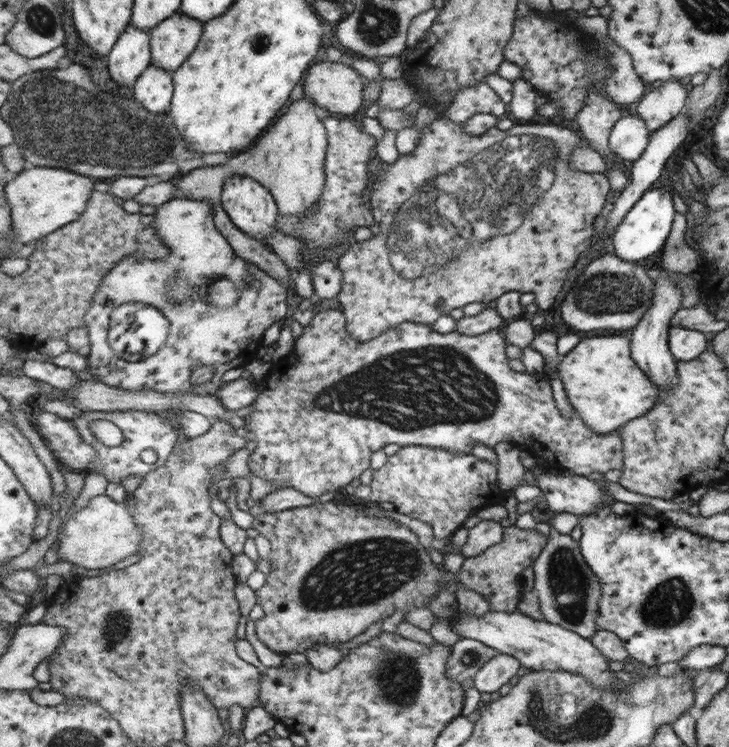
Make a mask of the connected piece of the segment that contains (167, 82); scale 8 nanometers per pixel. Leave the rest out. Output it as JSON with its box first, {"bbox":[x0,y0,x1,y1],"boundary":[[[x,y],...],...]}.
{"bbox":[130,64,174,113],"boundary":[[[151,64],[137,79],[130,94],[151,112],[165,113],[172,107],[174,86],[173,72]]]}

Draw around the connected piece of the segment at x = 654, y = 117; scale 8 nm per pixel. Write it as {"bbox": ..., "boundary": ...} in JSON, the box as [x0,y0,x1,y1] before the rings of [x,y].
{"bbox":[637,79,685,134],"boundary":[[[677,79],[662,81],[660,86],[652,88],[637,101],[637,117],[644,120],[651,134],[679,114],[685,104],[685,94],[685,88]]]}

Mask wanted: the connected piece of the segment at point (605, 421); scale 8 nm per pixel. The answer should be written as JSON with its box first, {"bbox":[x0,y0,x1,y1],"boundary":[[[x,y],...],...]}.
{"bbox":[556,335,660,433],"boundary":[[[621,335],[585,337],[556,366],[567,400],[596,433],[619,430],[630,420],[645,415],[660,397],[657,386],[631,360],[629,344],[630,339]]]}

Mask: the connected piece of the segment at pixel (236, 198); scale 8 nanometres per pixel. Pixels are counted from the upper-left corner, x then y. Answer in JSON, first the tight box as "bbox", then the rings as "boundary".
{"bbox":[222,175,280,240],"boundary":[[[233,175],[228,178],[222,192],[222,205],[231,220],[255,240],[269,240],[278,230],[280,208],[274,195],[264,184],[247,175]]]}

